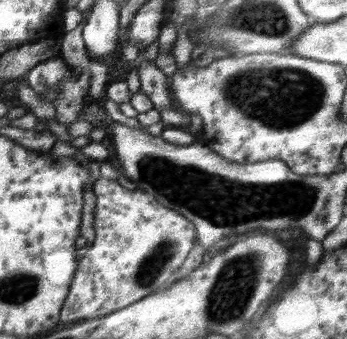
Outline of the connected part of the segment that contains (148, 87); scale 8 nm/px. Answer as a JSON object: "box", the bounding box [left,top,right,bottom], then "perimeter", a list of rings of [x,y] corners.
{"box":[137,61,176,110],"perimeter":[[[144,61],[137,67],[141,84],[139,90],[150,97],[154,108],[156,110],[162,108],[176,110],[171,99],[170,88],[168,88],[170,87],[168,77],[161,72],[154,61]]]}

